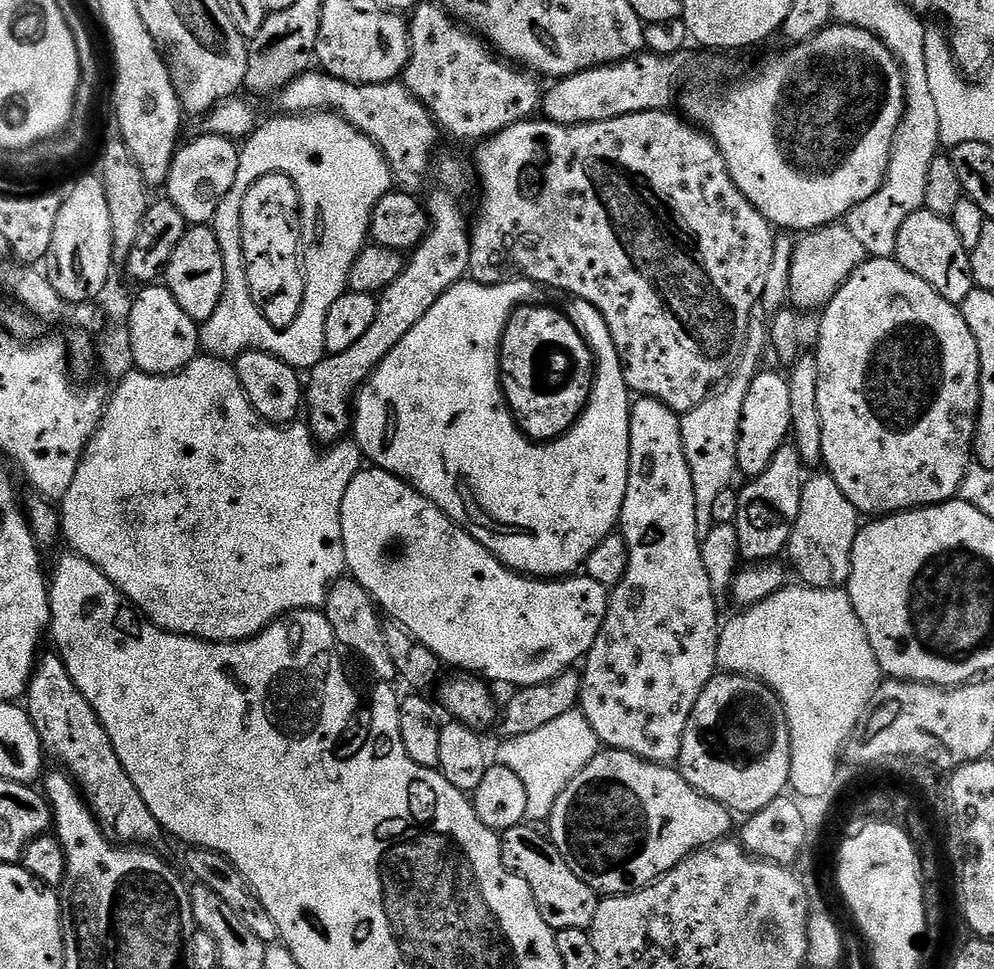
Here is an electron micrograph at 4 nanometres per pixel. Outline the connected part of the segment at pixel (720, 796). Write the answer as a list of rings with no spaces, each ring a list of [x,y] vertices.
[[[726,671],[712,676],[686,722],[678,771],[703,796],[714,798],[733,813],[751,814],[770,806],[774,798],[785,795],[790,778],[790,730],[780,700],[755,676]]]

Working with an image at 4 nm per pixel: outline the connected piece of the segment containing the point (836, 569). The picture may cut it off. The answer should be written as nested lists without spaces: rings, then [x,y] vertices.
[[[827,474],[821,476],[809,475],[802,486],[802,506],[798,506],[798,518],[792,527],[788,539],[786,556],[792,559],[792,568],[797,572],[799,579],[809,588],[844,588],[850,578],[850,562],[854,550],[854,538],[862,527],[861,513],[842,494],[838,482]]]

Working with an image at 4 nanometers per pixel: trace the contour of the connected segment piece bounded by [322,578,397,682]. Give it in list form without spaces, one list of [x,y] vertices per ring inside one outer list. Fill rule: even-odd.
[[[341,578],[332,583],[328,589],[328,599],[322,609],[336,635],[337,645],[357,652],[368,663],[368,668],[380,682],[392,682],[397,679],[394,658],[390,658],[390,650],[386,646],[386,634],[381,613],[376,607],[372,595],[357,580]]]

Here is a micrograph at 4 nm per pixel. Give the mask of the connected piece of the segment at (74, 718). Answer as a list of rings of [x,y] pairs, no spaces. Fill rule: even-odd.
[[[55,651],[46,652],[37,659],[36,668],[32,671],[32,681],[29,682],[26,693],[26,711],[38,730],[47,755],[57,756],[65,764],[61,765],[76,781],[105,833],[111,834],[117,841],[128,846],[152,846],[152,843],[162,836],[160,823],[156,821],[154,814],[150,814],[146,802],[142,802],[142,794],[138,794],[134,782],[130,782],[130,774],[126,774],[122,762],[118,762],[118,754],[114,754],[114,742],[110,742],[110,734],[106,734],[98,714],[92,709],[90,702],[86,702],[86,698],[74,684],[74,678],[70,678],[63,660]]]

